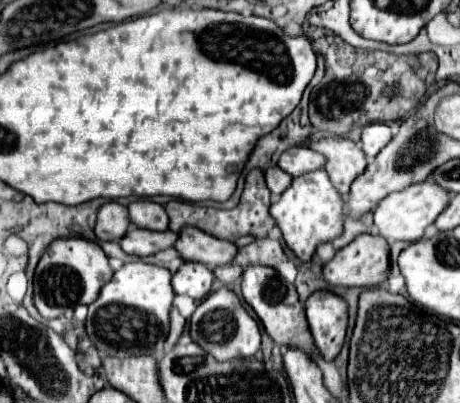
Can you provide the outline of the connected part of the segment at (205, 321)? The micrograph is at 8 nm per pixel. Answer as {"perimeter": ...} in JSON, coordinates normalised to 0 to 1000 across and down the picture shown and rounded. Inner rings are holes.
{"perimeter":[[[483,712],[457,727],[413,787],[413,836],[470,896],[504,896],[513,886],[548,886],[565,866],[565,811],[526,762],[513,727]]]}

